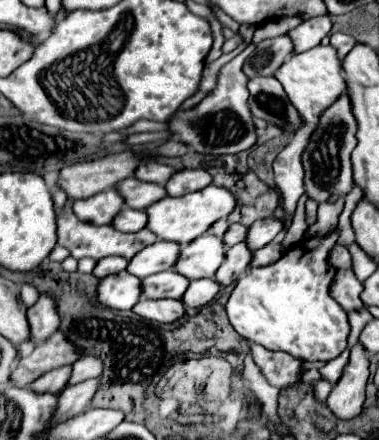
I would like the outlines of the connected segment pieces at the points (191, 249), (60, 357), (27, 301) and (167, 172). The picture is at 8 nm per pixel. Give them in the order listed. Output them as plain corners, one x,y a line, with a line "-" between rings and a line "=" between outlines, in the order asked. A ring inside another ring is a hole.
203,234
195,238
193,242
181,246
179,258
175,262
175,272
195,280
195,278
209,278
215,274
219,264
223,262
225,250
221,238
215,238
211,234
=
55,332
45,342
37,344
35,350
21,358
17,368
11,372
11,384
17,388
25,388
51,368
59,368
65,364
73,364
79,358
79,352
61,332
=
29,284
21,286
21,302
23,302
25,308
31,308
37,302
37,298
39,298
39,294
33,286
29,286
=
149,162
149,164
141,164
137,170
135,170
135,178
141,180
141,182
153,182
153,184
165,184
171,174
175,170
171,166
165,166
165,164
157,164
157,162

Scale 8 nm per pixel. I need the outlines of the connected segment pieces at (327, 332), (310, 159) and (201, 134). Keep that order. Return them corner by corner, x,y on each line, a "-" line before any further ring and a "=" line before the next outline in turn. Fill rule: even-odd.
335,230
333,234
325,238
307,238
293,248
289,248
281,260
269,264
269,266
259,266
249,276
239,280
239,284
233,290
233,296
229,296
229,302
225,306
229,322
233,328
247,338
249,342
261,344
267,350
283,350
289,352
291,356
305,360
305,362
327,362
331,358
337,358
345,348
347,348
347,336
349,336
349,322
347,314
331,300
329,296
329,284
335,276
335,270
327,262
327,256
337,240
339,232
=
343,92
319,118
315,132
309,138
307,148
303,150
301,162
305,170
305,188
307,196
315,202
329,202
339,196
347,196
353,188
351,174
351,152
357,146
357,120
351,110
351,98
=
239,54
233,58
219,74
219,84
215,90
211,90
209,96
201,100
199,106
187,110
187,112
175,112
169,118
169,130
173,134
179,134
185,144
193,152
201,154
239,154
247,148
251,148
257,142
255,126
251,122
251,114
247,108
249,92
245,88
247,80
241,80
241,66
245,62
245,54

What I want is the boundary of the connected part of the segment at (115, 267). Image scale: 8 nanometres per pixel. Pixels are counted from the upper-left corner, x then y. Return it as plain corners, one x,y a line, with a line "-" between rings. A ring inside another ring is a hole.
113,256
113,258
101,258
99,262
97,262
97,266
93,268
93,276
97,276
97,278
103,278
103,276
109,276
109,274
115,274
115,272
121,272
121,270
125,270
127,268
127,260
123,260
123,258
119,258
119,256

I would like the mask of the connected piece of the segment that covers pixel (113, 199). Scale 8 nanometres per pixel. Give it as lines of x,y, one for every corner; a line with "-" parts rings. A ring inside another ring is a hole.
111,188
105,192
99,192
91,198
85,200
75,200
73,202
73,212
81,222
87,224
109,224
109,220
113,220
113,216
123,208
123,198

